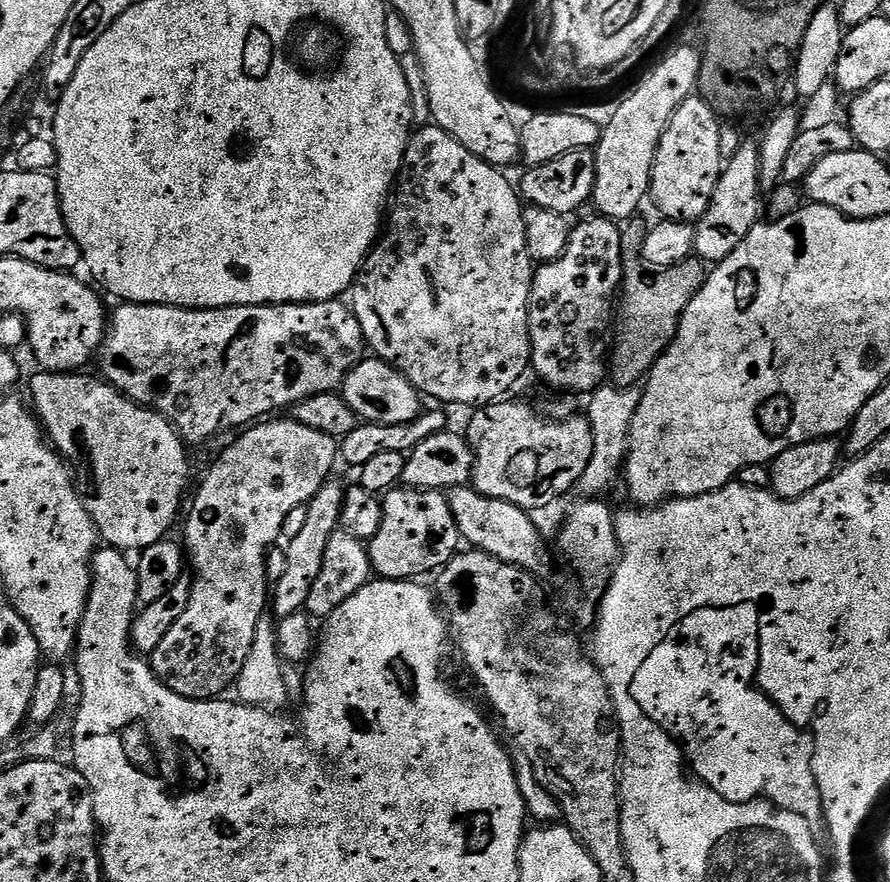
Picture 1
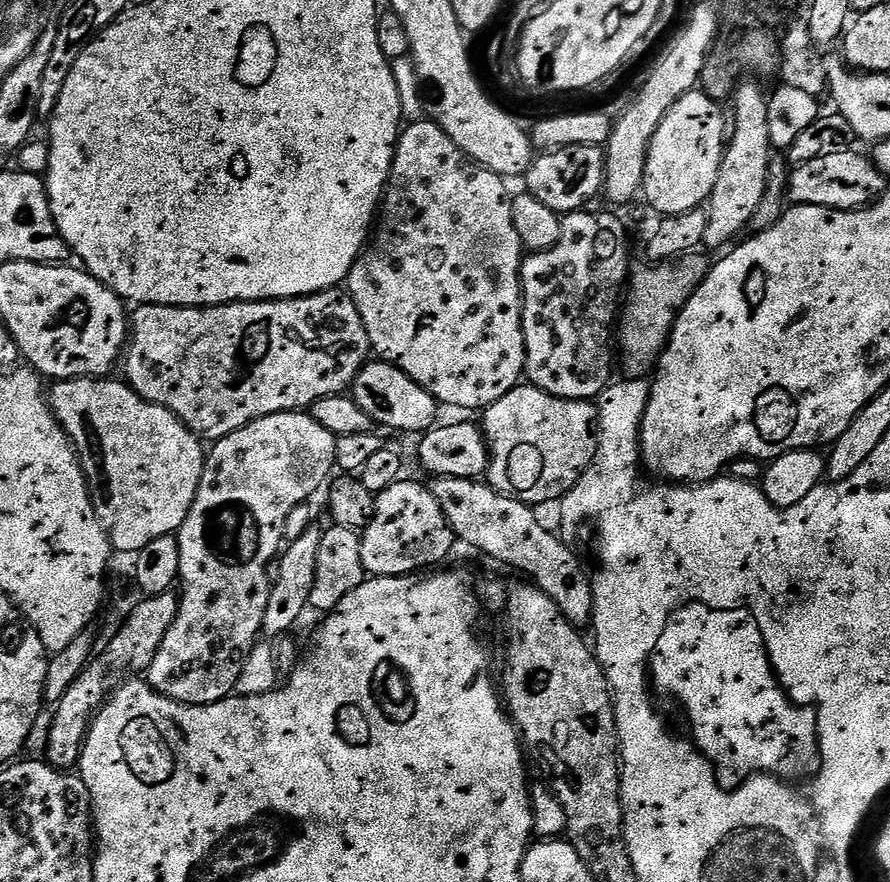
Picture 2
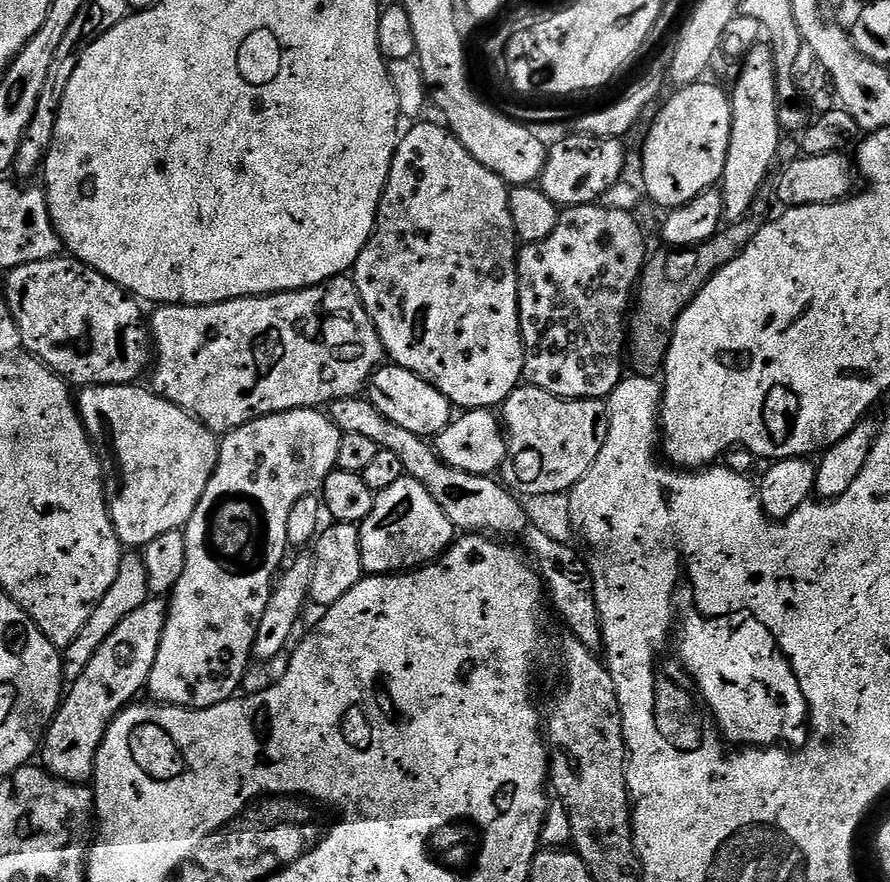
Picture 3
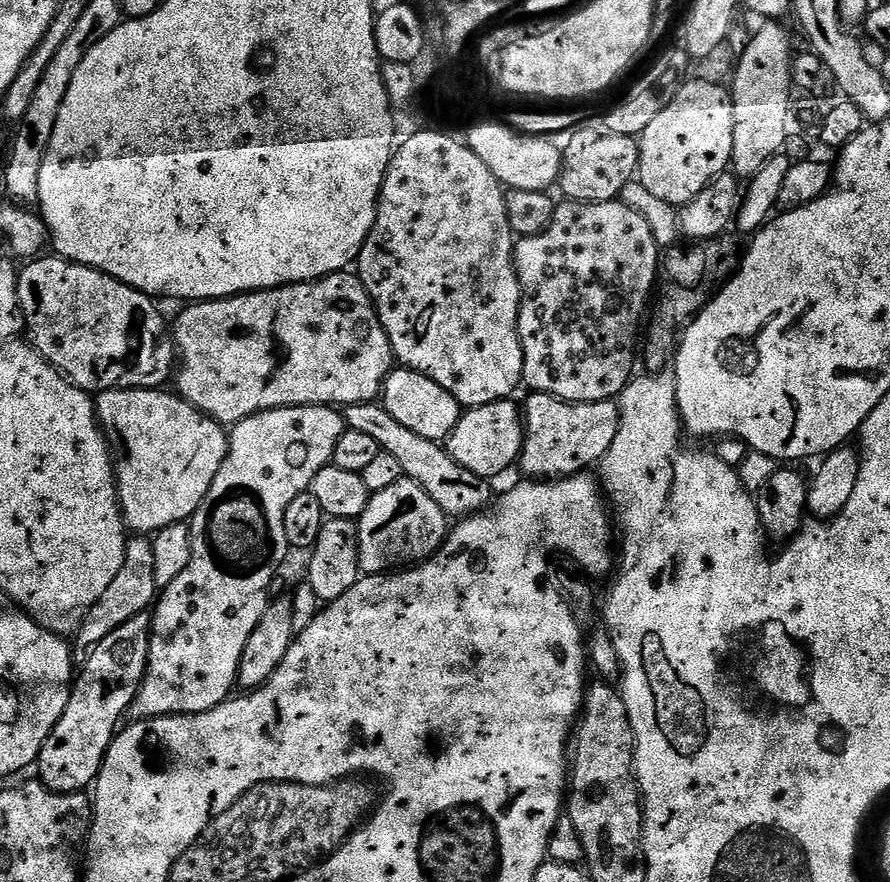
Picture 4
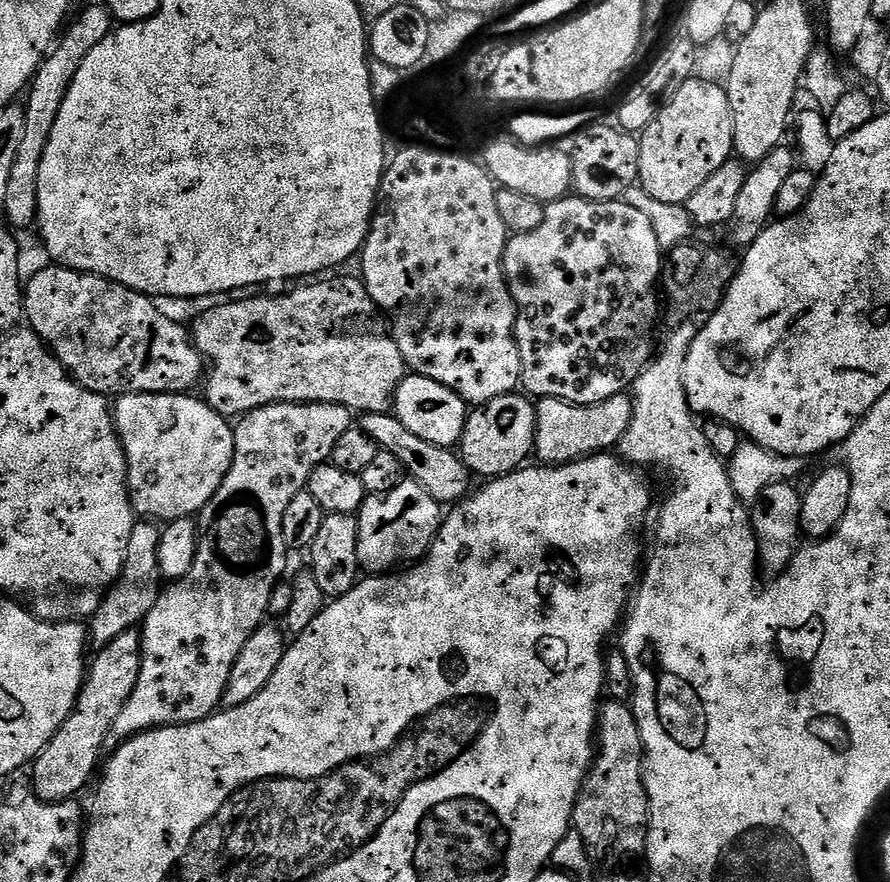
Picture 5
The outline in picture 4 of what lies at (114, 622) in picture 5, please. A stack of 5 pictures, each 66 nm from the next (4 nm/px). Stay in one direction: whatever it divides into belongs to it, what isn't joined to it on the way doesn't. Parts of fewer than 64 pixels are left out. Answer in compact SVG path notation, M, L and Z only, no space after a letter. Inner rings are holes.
M144 534L133 535L126 546L126 554L122 558L122 570L118 570L118 578L114 578L114 582L110 582L109 588L103 592L102 598L98 598L96 605L88 611L80 628L74 634L75 651L81 652L81 654L93 652L98 646L98 642L102 642L102 638L106 638L106 634L118 630L118 626L122 626L122 622L130 622L130 618L148 612L153 607L157 596L152 541Z

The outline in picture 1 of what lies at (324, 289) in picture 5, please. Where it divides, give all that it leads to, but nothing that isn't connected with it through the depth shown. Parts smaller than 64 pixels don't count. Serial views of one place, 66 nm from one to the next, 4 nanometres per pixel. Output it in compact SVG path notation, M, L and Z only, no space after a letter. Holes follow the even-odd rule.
M343 299L323 300L317 304L255 304L245 308L171 308L165 304L129 304L119 305L120 309L110 316L110 327L104 337L104 346L98 353L99 371L103 379L114 385L117 390L130 397L135 404L159 412L173 424L184 439L185 445L200 444L227 428L243 429L265 418L271 417L275 408L288 408L310 398L314 394L337 391L343 385L354 365L359 364L366 356L366 341L362 334L362 326L352 313L351 307Z

